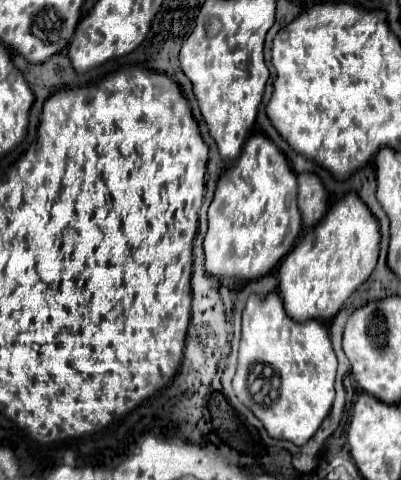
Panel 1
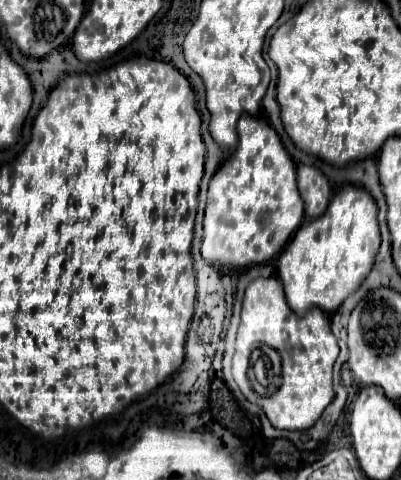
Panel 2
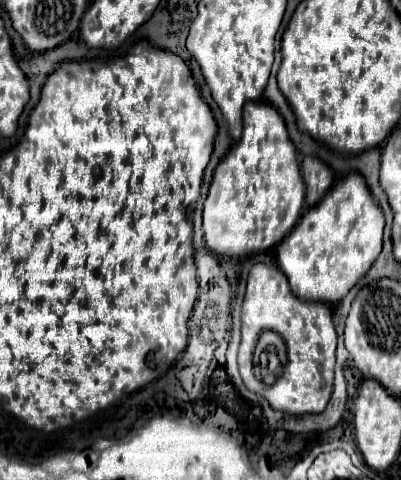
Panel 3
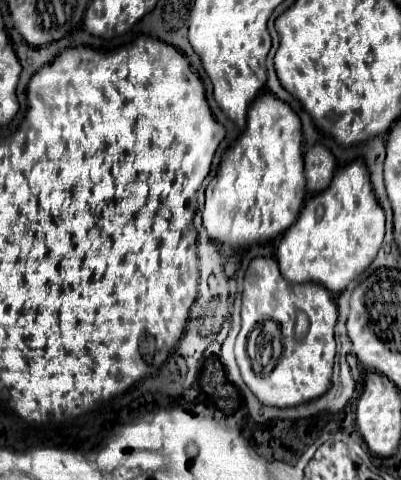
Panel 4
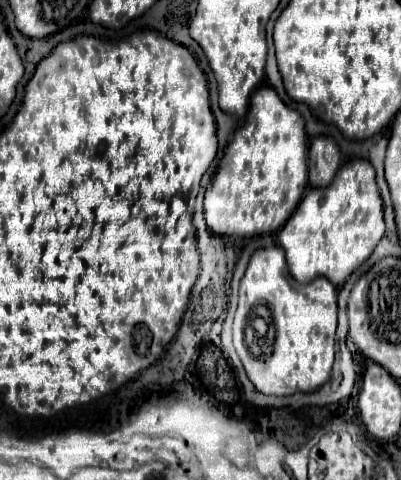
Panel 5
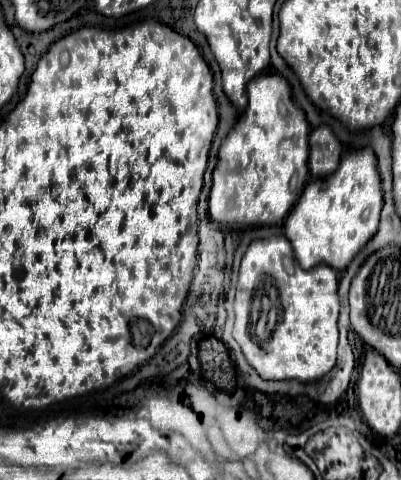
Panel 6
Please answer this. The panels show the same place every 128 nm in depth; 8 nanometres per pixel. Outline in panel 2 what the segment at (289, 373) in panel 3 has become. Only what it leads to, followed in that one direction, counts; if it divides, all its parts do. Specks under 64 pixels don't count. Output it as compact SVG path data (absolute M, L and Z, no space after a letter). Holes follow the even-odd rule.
M256 278L246 288L242 302L242 322L238 326L236 354L232 364L232 376L240 386L246 400L258 404L270 424L278 430L308 430L322 416L324 408L334 400L332 390L332 366L338 358L338 342L330 330L330 320L320 308L312 308L304 314L296 314L288 308L284 288L278 278ZM270 346L282 356L282 386L274 396L260 398L248 382L248 366L252 350Z

